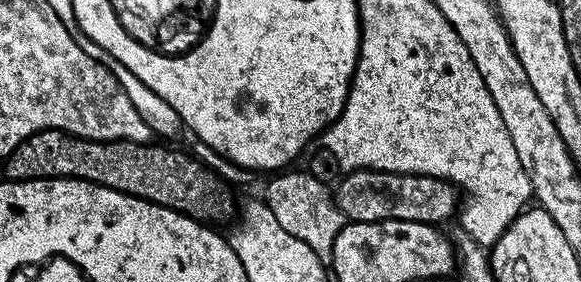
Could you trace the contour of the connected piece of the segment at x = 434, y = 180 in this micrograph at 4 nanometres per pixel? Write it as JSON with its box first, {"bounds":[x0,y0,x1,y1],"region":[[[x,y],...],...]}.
{"bounds":[333,169,461,227],"region":[[[380,169],[344,172],[334,186],[333,196],[348,222],[420,221],[436,227],[456,216],[461,201],[456,186],[440,177],[430,177],[424,173],[386,173]]]}

